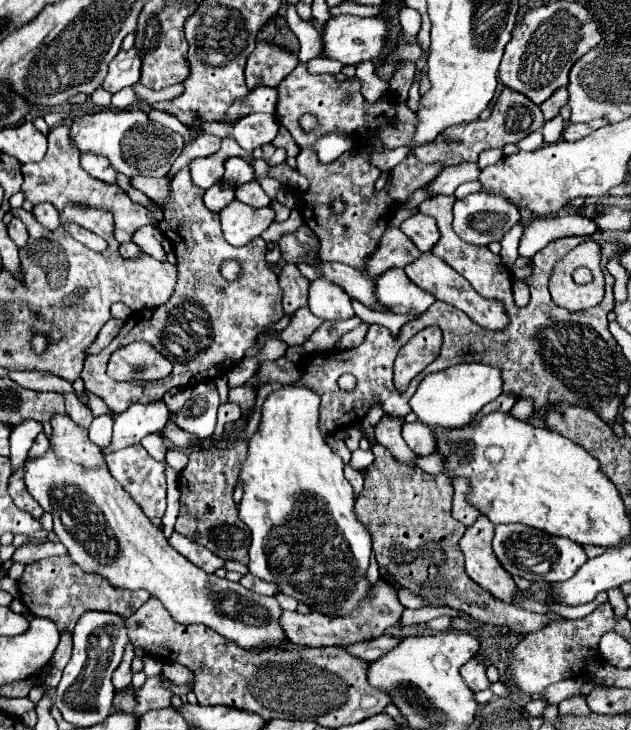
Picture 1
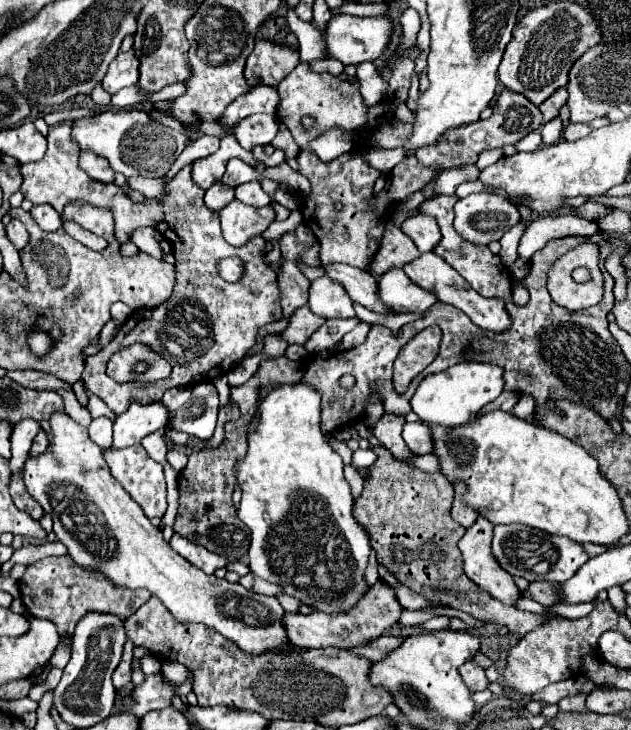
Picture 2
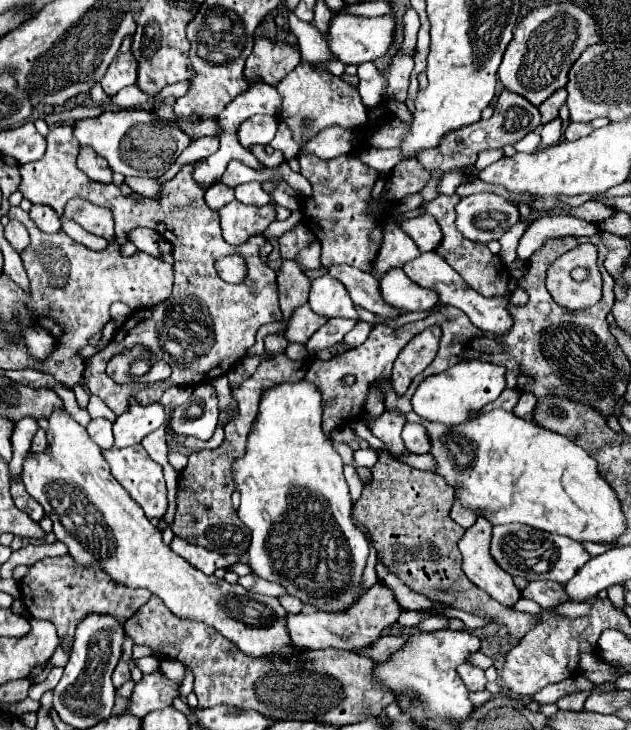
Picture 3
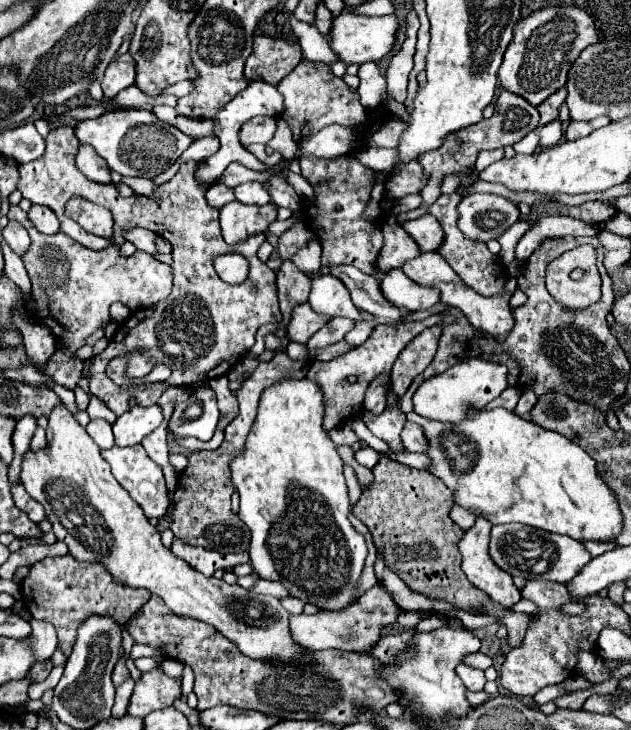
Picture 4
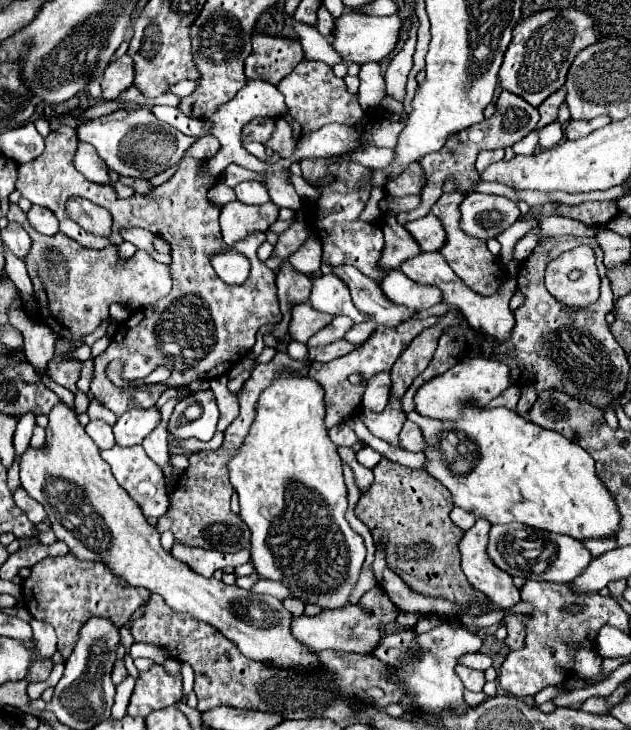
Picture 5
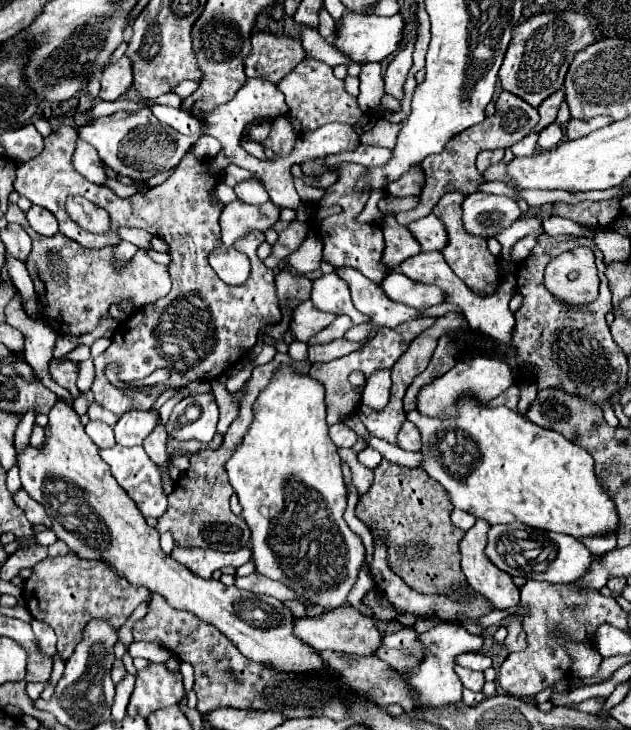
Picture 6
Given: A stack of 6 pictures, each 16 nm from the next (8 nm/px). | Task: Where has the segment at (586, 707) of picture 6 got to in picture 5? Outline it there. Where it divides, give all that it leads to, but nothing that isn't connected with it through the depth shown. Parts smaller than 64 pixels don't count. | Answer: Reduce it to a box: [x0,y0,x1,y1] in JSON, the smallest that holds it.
[578,698,610,714]

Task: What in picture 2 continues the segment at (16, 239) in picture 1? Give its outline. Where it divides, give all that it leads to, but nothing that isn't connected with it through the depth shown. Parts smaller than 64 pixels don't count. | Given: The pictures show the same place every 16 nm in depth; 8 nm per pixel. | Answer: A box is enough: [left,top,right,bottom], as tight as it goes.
[6,220,28,252]

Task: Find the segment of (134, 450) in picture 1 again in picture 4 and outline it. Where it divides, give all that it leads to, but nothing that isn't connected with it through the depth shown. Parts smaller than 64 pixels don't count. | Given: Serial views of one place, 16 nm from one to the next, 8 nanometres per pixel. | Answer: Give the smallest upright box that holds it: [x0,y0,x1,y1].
[102,444,170,518]

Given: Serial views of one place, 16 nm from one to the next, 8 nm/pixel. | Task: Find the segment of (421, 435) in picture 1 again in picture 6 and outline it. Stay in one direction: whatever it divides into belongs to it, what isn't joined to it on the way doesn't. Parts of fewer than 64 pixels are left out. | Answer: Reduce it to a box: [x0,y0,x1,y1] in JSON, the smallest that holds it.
[396,420,420,452]

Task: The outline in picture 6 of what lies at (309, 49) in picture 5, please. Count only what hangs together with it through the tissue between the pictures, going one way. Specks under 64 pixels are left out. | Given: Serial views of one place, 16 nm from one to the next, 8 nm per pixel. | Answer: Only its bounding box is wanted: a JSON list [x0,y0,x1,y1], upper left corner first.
[298,26,352,66]

